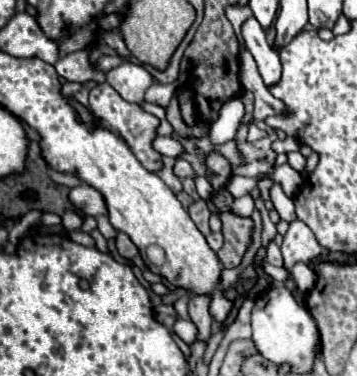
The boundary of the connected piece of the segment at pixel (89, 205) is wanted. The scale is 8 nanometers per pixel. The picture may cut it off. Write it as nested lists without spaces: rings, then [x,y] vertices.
[[[79,184],[79,186],[71,188],[69,200],[71,200],[71,204],[73,204],[77,210],[81,210],[81,212],[87,214],[87,216],[107,214],[107,206],[105,206],[103,196],[101,196],[95,188],[91,188],[91,186],[87,186],[87,184]]]

